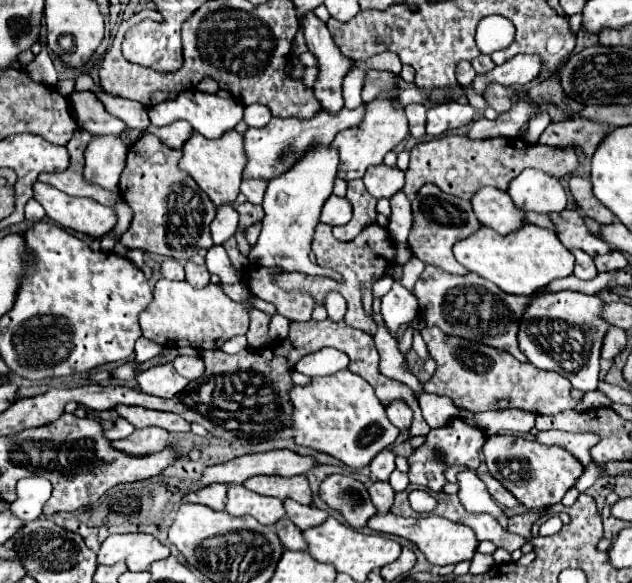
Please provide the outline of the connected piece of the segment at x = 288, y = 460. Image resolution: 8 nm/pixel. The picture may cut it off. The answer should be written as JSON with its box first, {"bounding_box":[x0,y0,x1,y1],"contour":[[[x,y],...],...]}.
{"bounding_box":[202,449,316,485],"contour":[[[276,449],[266,453],[254,453],[254,455],[242,455],[232,461],[212,465],[204,471],[202,485],[210,483],[244,483],[252,475],[304,475],[316,467],[314,457],[298,455],[290,449]]]}

